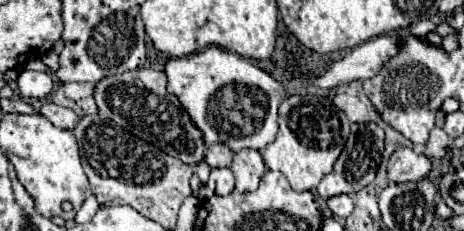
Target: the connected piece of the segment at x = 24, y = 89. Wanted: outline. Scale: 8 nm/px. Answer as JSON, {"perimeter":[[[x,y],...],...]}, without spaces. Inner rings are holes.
{"perimeter":[[[23,70],[17,78],[17,86],[23,98],[45,98],[51,92],[53,82],[51,82],[51,76],[45,72]]]}

